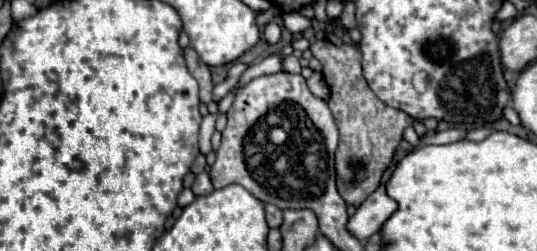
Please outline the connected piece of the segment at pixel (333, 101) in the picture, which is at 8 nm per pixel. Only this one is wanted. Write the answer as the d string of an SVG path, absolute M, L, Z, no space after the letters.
M321 39L311 45L311 53L323 65L321 73L331 91L327 103L339 129L339 147L335 157L337 189L347 203L359 207L379 187L381 175L403 137L403 129L407 125L413 125L415 119L399 109L385 105L375 97L367 81L363 79L361 51L357 45L335 47L333 43Z

